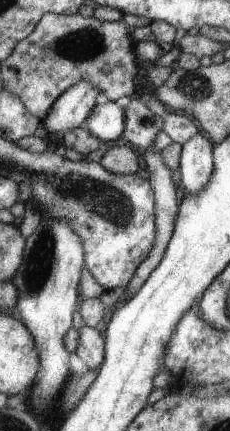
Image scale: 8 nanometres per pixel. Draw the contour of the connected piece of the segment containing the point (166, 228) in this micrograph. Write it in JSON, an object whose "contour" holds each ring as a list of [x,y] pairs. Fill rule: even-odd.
{"contour":[[[152,143],[144,152],[144,162],[146,162],[147,172],[150,176],[152,188],[155,189],[156,197],[156,220],[157,220],[157,239],[154,247],[151,248],[150,255],[140,263],[139,268],[136,270],[131,282],[127,286],[127,296],[125,301],[120,304],[126,304],[147,282],[151,272],[162,262],[164,253],[167,250],[168,243],[171,242],[172,233],[175,230],[175,220],[179,214],[179,202],[181,201],[180,188],[176,186],[174,178],[172,177],[173,170],[165,165],[161,152],[154,149]]]}

